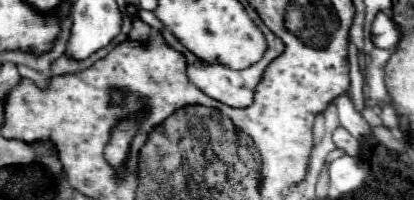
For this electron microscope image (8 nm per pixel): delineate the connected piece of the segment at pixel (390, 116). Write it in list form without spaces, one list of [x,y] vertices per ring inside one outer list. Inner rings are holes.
[[[384,106],[380,118],[382,118],[386,128],[396,128],[398,126],[398,116],[396,116],[396,110],[392,106]]]

